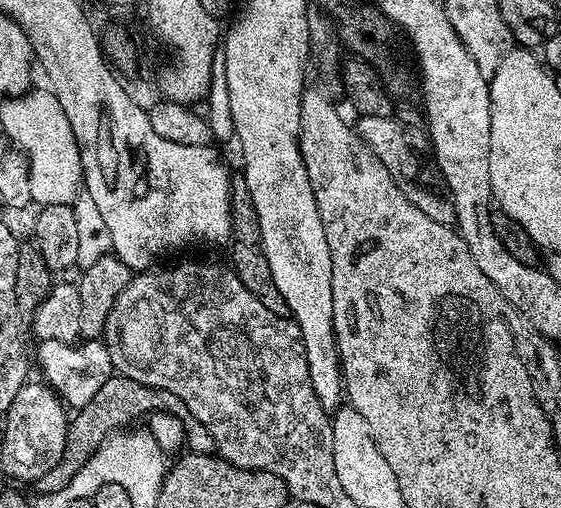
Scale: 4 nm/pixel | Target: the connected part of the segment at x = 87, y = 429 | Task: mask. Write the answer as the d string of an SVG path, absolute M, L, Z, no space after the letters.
M113 374L109 378L109 382L105 382L105 386L101 386L101 390L97 390L93 399L84 408L80 408L74 413L67 429L67 445L64 448L61 462L57 462L57 466L53 466L53 470L49 470L49 474L43 476L42 491L57 492L61 490L93 458L93 454L105 443L108 436L116 430L123 430L134 425L131 424L134 420L141 419L143 415L144 419L152 412L171 412L183 422L185 444L190 451L200 452L206 456L215 452L213 434L209 434L209 430L205 430L205 426L201 426L201 422L197 422L197 418L191 416L185 402L181 402L181 398L177 398L177 394L169 394L169 390L164 388L150 388L141 382L133 382L133 378Z

